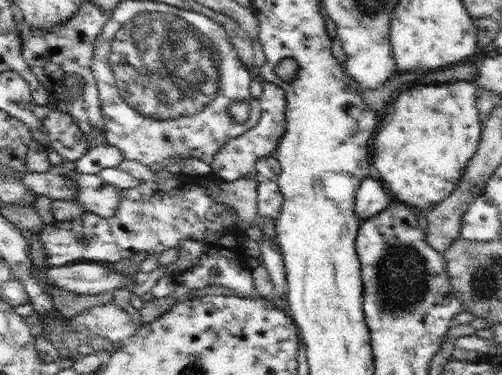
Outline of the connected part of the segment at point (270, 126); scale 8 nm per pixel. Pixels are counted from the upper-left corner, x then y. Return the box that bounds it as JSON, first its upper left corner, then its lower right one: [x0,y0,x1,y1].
[211,80,286,181]

